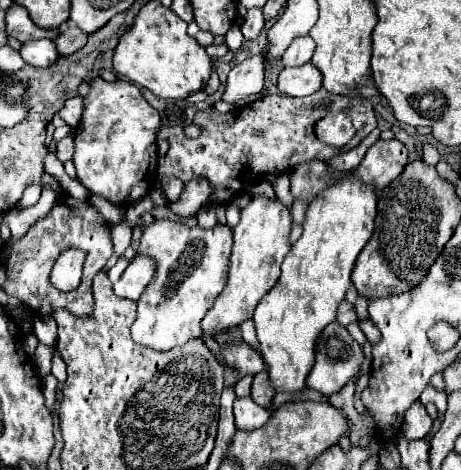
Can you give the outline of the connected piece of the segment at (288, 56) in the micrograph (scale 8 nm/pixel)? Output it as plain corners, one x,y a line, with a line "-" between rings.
301,36
301,38
295,38
289,48
285,50
281,62
285,66
301,66
305,62
311,60
313,56
313,50
315,50
315,42
311,36

